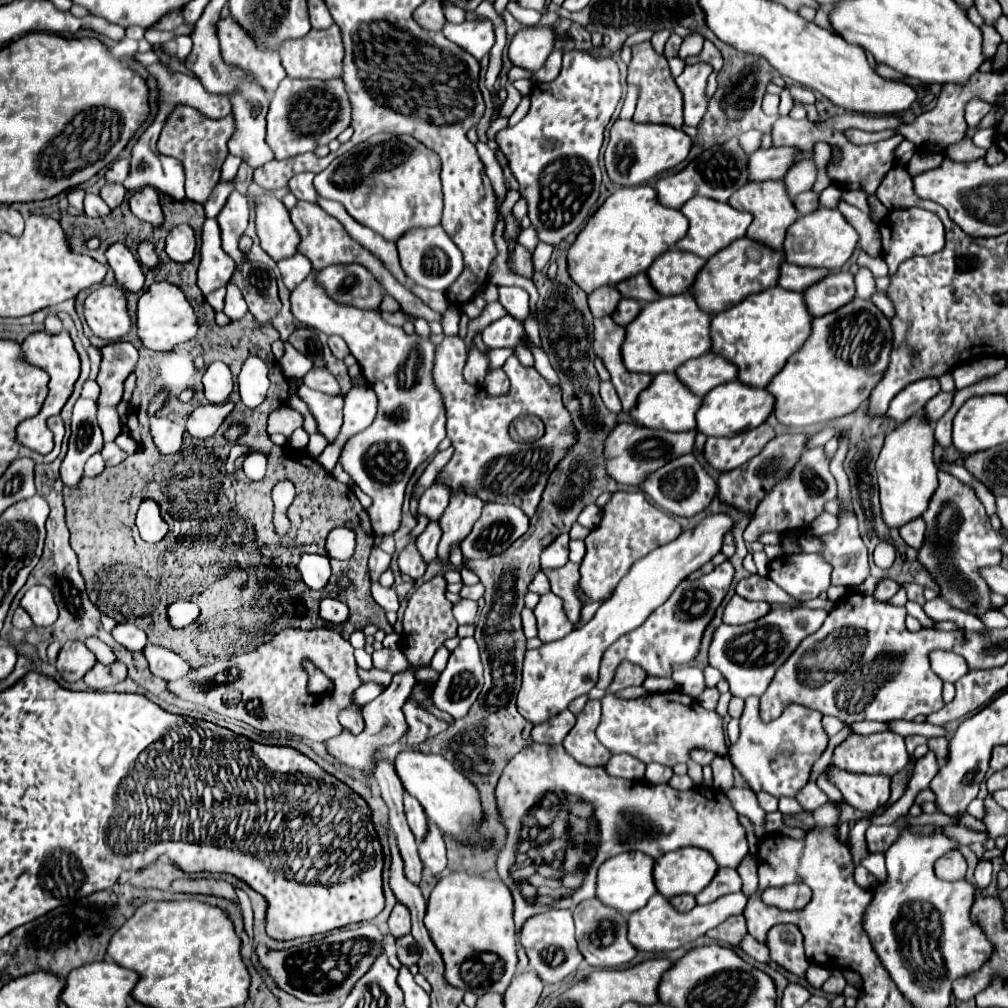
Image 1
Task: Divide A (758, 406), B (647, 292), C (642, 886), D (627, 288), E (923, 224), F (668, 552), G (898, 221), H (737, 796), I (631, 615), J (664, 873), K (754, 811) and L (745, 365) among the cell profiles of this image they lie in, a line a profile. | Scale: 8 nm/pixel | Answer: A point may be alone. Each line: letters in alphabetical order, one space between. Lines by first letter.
A
B D
C
E G
F I
H K
J
L

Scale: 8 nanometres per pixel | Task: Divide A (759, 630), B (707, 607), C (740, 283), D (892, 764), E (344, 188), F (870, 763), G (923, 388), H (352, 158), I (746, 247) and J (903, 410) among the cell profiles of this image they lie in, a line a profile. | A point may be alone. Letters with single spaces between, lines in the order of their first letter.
A
B
C I
D F
E H
G J

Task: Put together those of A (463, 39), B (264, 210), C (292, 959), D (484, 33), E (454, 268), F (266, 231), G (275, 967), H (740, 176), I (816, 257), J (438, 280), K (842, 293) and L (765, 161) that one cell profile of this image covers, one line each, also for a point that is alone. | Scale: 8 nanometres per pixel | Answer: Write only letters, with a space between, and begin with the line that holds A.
A D
B F
C G
E J
H
I
K
L

